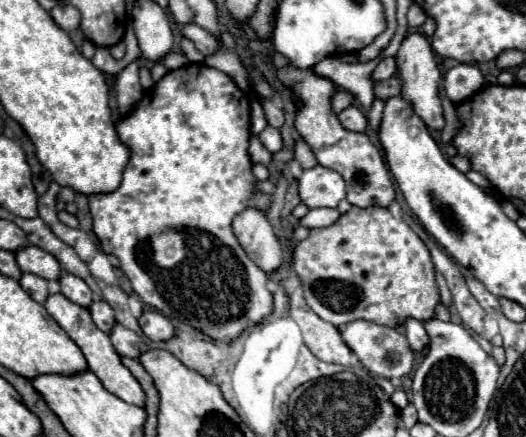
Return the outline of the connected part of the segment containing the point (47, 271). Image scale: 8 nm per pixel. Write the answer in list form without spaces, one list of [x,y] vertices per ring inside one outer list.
[[[24,245],[16,253],[16,263],[24,273],[34,273],[38,277],[44,277],[48,281],[60,277],[60,265],[58,261],[44,249],[34,245]]]

